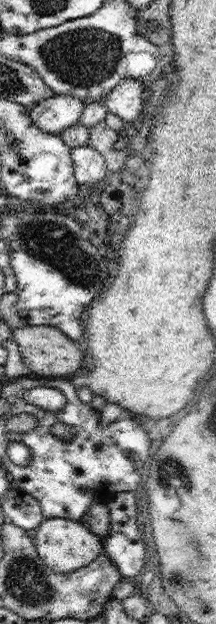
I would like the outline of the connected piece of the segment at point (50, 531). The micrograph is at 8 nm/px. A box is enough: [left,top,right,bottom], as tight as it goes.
[32,518,104,575]

